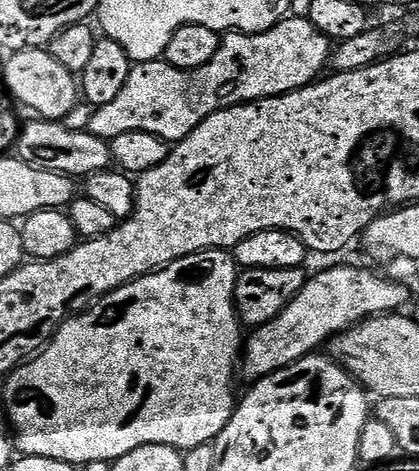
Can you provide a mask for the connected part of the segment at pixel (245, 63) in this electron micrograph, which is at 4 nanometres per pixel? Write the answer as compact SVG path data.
M285 18L269 32L249 34L233 30L221 39L218 54L214 54L214 58L210 58L206 66L198 66L194 70L175 68L163 58L133 63L130 78L126 78L126 86L122 86L122 91L111 102L106 102L106 106L91 113L93 116L89 118L88 124L86 123L86 128L98 138L109 142L118 138L118 134L127 134L130 130L146 130L146 134L154 134L169 142L185 140L202 122L206 122L206 118L210 118L210 114L223 108L250 104L265 100L267 96L281 96L305 88L313 83L329 64L330 41L307 18Z

